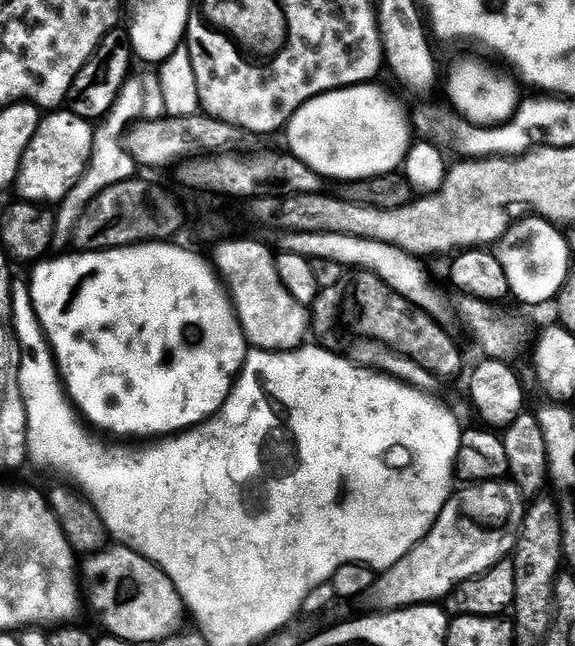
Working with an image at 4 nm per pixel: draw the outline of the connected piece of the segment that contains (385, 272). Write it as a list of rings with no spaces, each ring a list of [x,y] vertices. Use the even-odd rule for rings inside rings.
[[[330,231],[330,238],[316,240],[314,250],[318,252],[317,261],[332,262],[340,266],[354,266],[353,269],[370,271],[382,278],[399,296],[406,298],[416,308],[430,314],[436,321],[445,326],[456,318],[456,308],[449,294],[440,288],[436,288],[419,257],[412,256],[400,247],[390,246],[388,243],[373,241],[364,237],[354,237]]]

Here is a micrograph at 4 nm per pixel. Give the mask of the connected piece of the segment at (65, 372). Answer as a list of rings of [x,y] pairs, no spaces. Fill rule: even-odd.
[[[176,242],[132,244],[129,248],[106,248],[103,252],[80,252],[75,255],[76,256],[60,256],[57,260],[45,258],[39,261],[39,263],[33,267],[36,269],[32,272],[32,278],[30,277],[30,287],[33,306],[36,309],[36,316],[40,320],[43,335],[46,337],[48,344],[51,345],[52,355],[55,357],[56,367],[59,369],[59,377],[63,381],[63,385],[72,404],[78,409],[79,415],[83,417],[84,420],[88,419],[94,427],[105,428],[106,431],[113,432],[116,436],[130,436],[132,434],[136,436],[146,436],[150,434],[152,438],[163,438],[169,434],[179,434],[189,426],[215,415],[226,402],[226,398],[229,394],[232,393],[232,388],[236,385],[236,377],[239,376],[242,369],[244,369],[244,360],[248,357],[250,345],[246,337],[244,337],[244,334],[238,334],[236,328],[214,328],[214,326],[210,326],[210,328],[206,328],[206,330],[202,328],[202,334],[200,334],[200,264],[205,260],[205,257],[197,253],[192,253],[188,248],[179,248]]]

